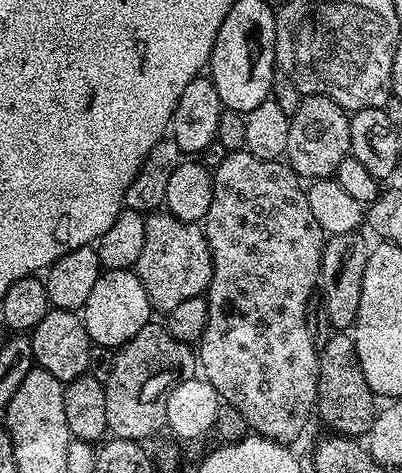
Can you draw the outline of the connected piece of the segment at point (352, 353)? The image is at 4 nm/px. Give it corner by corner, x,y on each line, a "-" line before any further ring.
333,333
325,347
320,348
319,377
317,378
316,414
321,415
323,422
329,426
330,432
338,435
361,437
372,427
375,418
375,396
367,385
367,377
363,377
363,369
359,365
359,353
355,349
352,334

